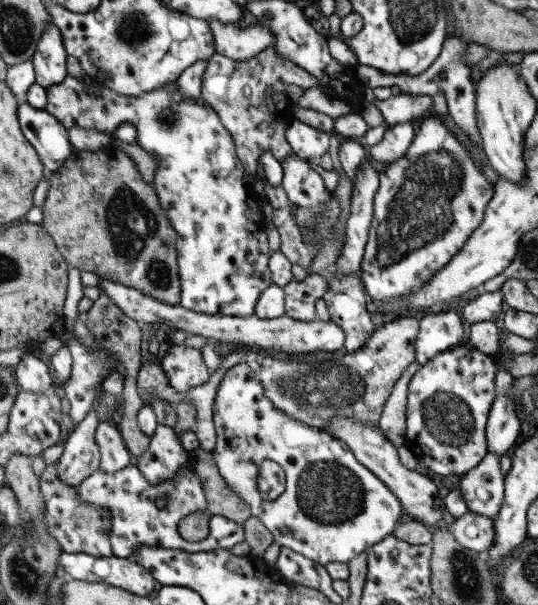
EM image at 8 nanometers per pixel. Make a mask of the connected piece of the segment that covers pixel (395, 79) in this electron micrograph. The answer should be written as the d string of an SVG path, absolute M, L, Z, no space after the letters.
M453 32L451 36L447 36L444 40L441 52L436 57L435 62L421 74L414 76L409 75L393 75L385 74L376 68L370 66L363 66L361 64L354 65L354 76L366 88L377 88L377 87L399 87L403 93L409 94L425 94L436 95L437 93L443 93L446 98L448 106L449 116L453 117L457 126L463 130L471 141L473 141L477 150L482 153L483 143L481 143L481 134L479 134L479 127L477 127L477 121L475 116L475 80L477 74L475 73L474 67L466 64L464 60L464 52L468 47L469 42L466 42L460 38L458 32Z

